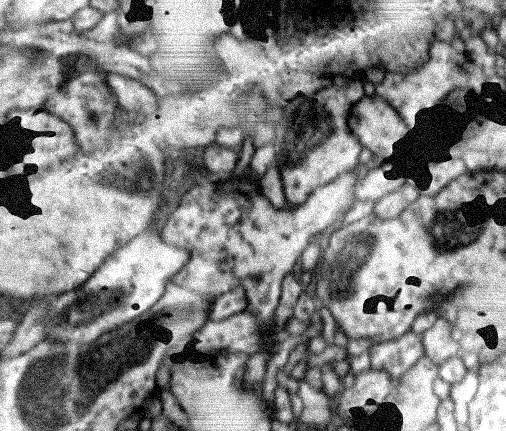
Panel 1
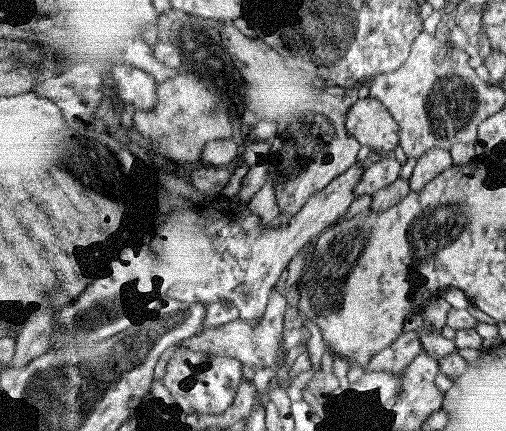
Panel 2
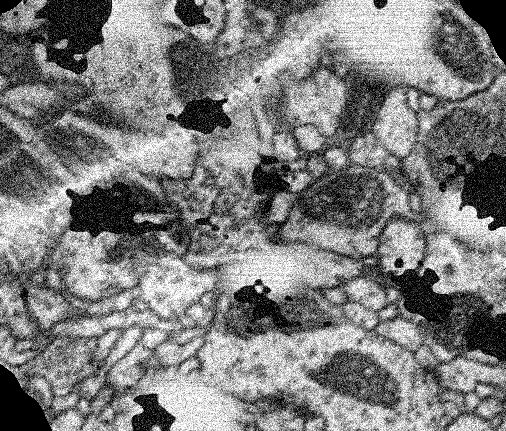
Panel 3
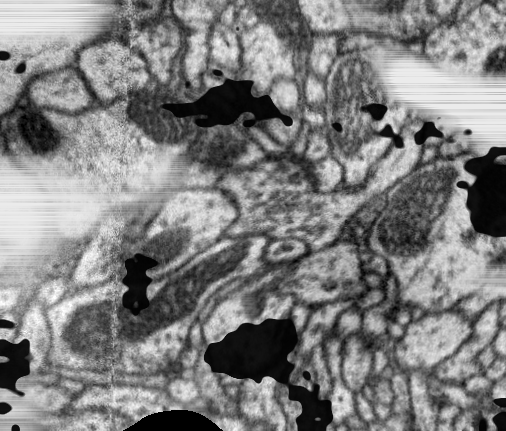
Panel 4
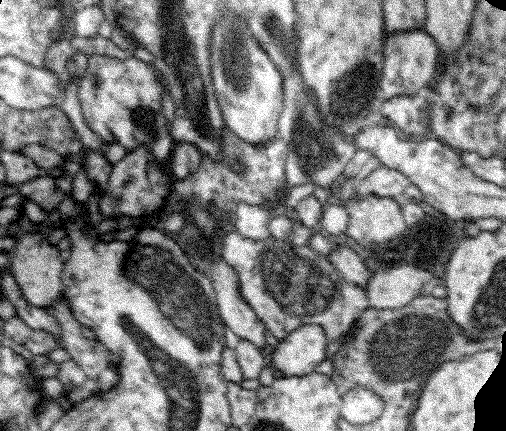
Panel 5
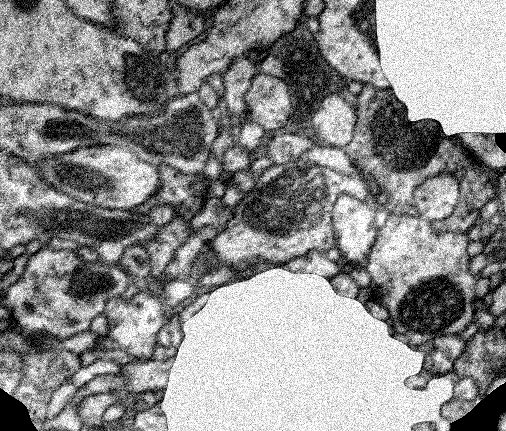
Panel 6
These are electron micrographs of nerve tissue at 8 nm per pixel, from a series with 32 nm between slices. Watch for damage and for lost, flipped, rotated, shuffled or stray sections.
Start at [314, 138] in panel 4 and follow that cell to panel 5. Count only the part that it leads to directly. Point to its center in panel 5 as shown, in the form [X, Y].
[280, 228]

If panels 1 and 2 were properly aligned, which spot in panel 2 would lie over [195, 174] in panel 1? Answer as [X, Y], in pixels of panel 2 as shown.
[179, 194]

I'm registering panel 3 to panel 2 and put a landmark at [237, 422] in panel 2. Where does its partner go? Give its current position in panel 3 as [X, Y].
[83, 313]

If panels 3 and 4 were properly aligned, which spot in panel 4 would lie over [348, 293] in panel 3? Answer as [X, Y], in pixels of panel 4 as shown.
[429, 147]

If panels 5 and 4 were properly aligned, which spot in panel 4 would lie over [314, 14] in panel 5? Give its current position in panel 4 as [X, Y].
[112, 184]

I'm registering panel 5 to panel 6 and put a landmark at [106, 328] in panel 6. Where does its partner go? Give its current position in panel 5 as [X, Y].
[116, 163]

